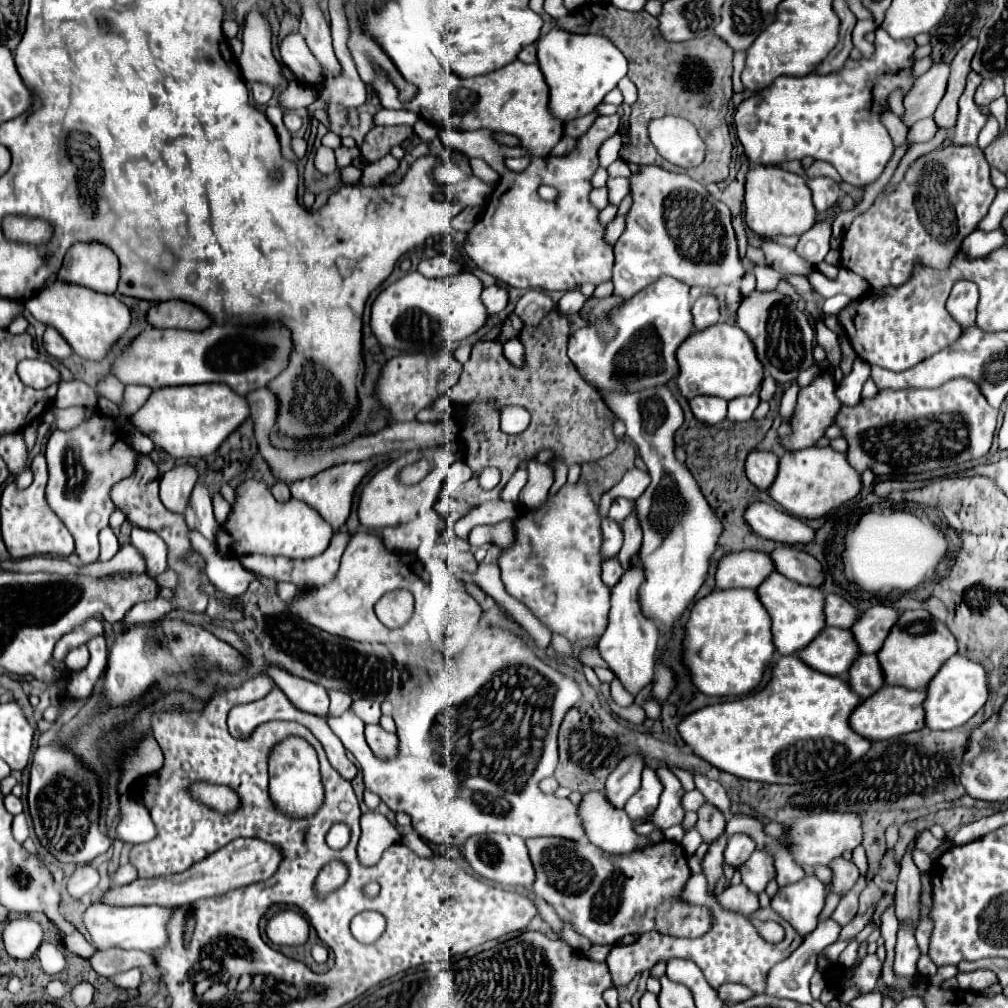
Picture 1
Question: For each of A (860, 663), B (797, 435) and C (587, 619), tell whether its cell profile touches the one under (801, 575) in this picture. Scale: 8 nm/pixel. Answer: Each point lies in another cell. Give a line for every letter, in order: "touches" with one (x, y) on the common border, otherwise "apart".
A: apart
B: apart
C: apart

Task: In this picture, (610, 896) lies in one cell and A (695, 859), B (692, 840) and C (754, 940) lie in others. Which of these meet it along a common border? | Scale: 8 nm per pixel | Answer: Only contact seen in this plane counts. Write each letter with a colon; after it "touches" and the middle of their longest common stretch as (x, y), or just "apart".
A: touches (688, 865)
B: touches (683, 849)
C: touches (687, 904)

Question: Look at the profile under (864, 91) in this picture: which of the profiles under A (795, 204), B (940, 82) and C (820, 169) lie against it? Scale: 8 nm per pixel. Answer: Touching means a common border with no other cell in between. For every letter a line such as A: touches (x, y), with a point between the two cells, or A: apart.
A: touches (763, 164)
B: touches (911, 86)
C: touches (830, 163)

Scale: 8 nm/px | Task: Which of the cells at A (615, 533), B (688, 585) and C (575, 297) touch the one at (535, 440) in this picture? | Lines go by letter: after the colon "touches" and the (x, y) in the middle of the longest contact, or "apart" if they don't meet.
A: apart
B: touches (608, 406)
C: touches (561, 313)

